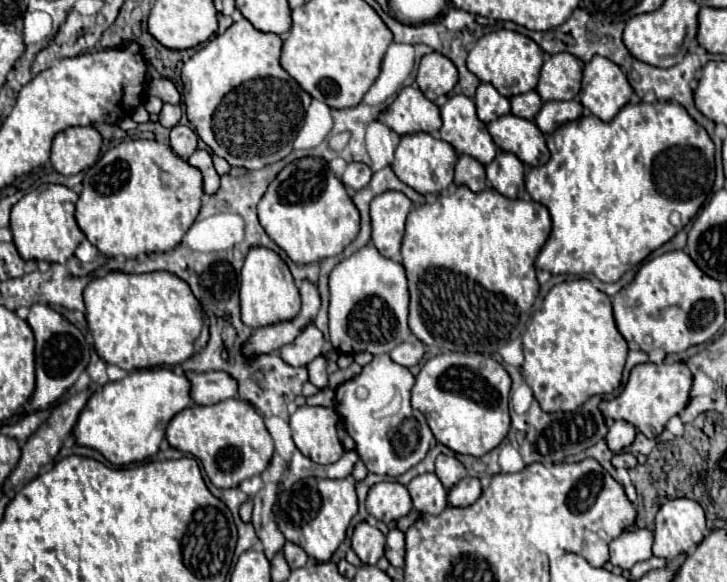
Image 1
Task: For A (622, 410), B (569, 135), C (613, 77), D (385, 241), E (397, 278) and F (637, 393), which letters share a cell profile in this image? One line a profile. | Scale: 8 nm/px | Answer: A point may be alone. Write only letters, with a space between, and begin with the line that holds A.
A F
B
C
D
E

